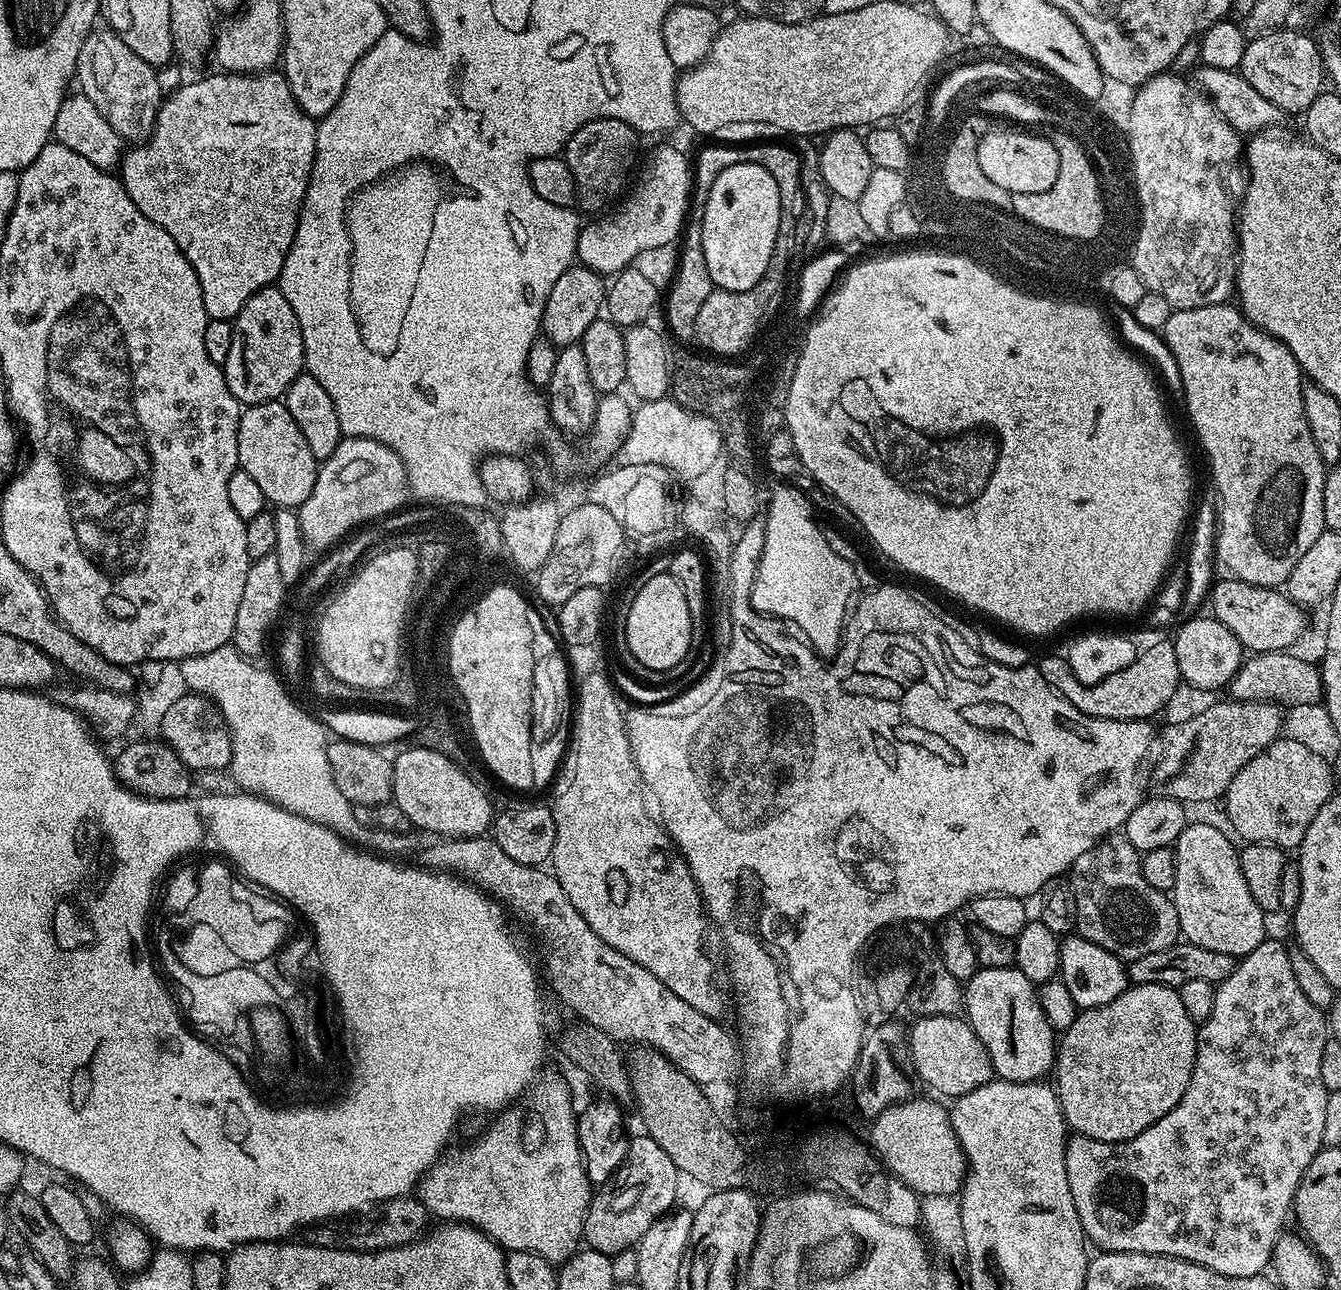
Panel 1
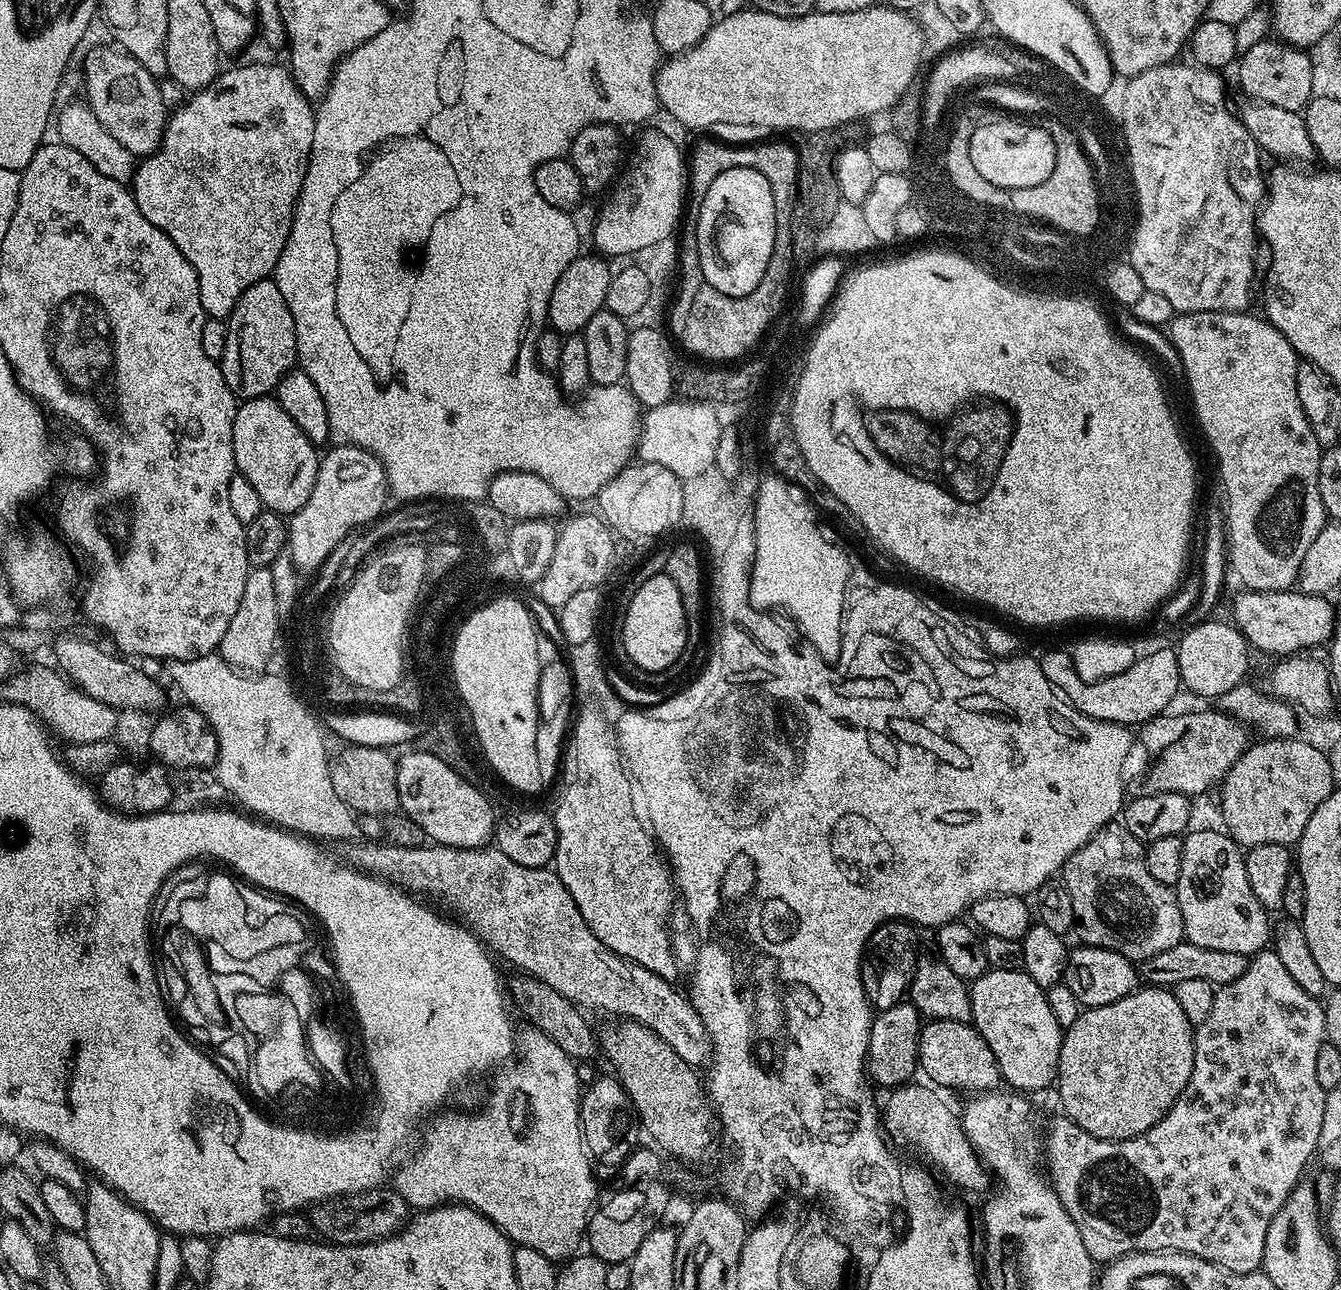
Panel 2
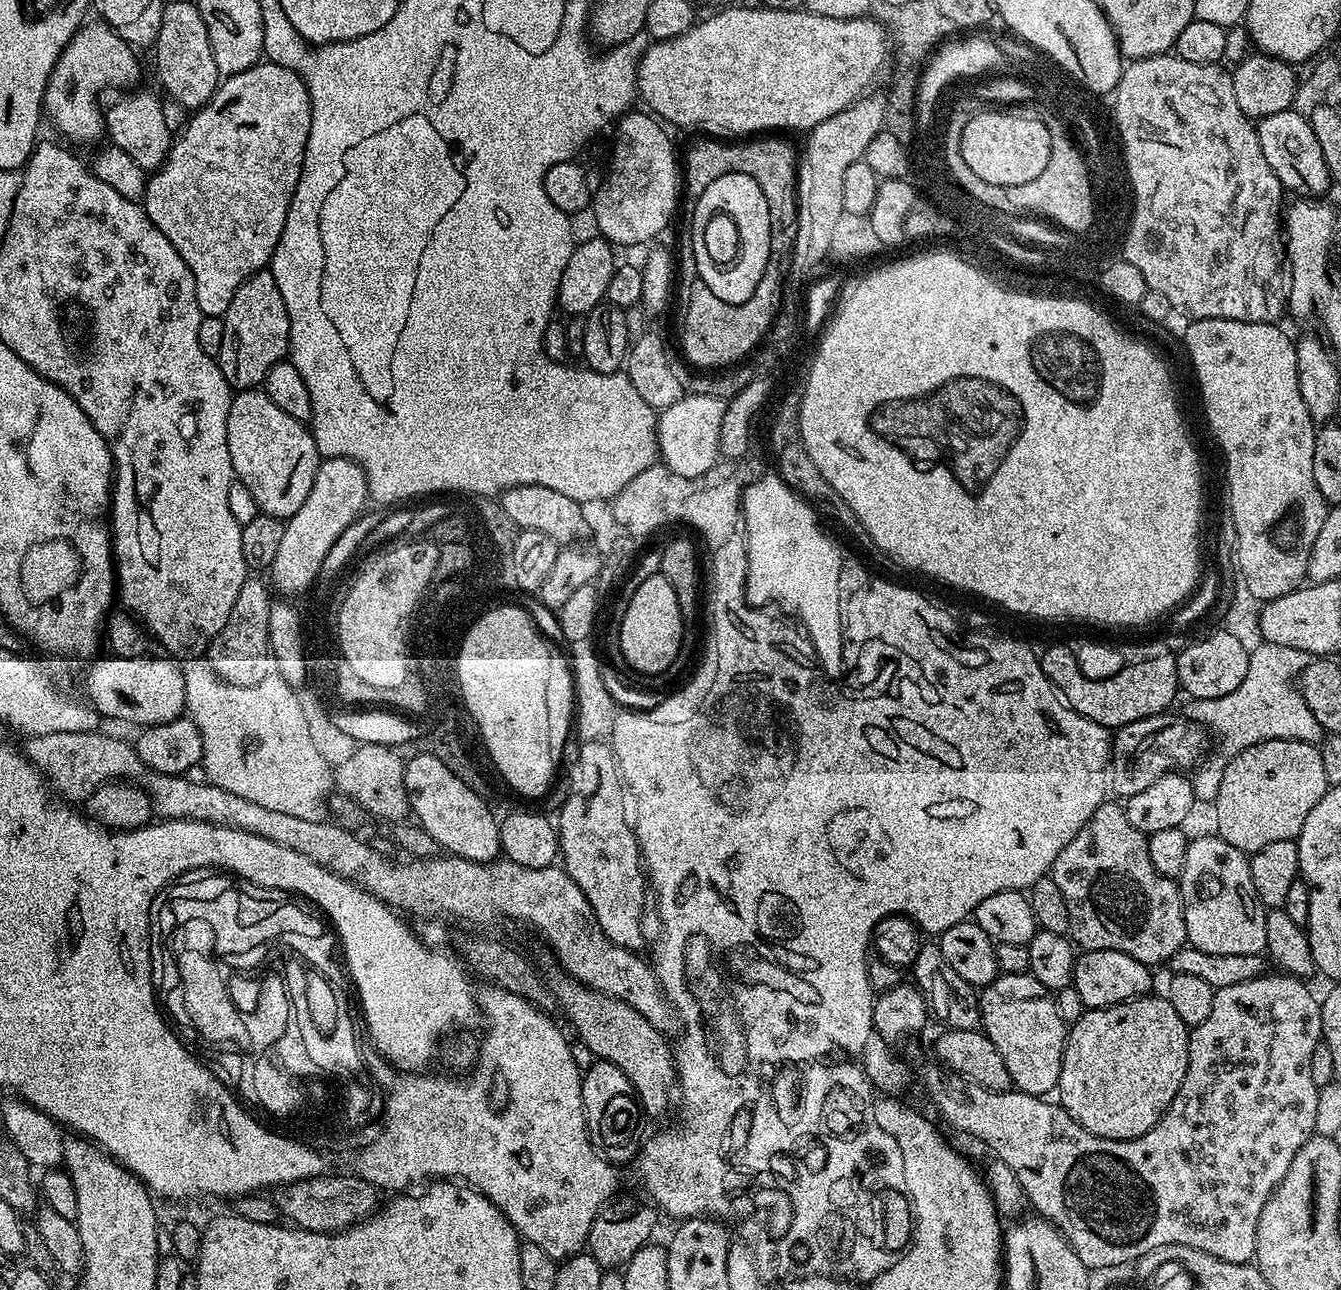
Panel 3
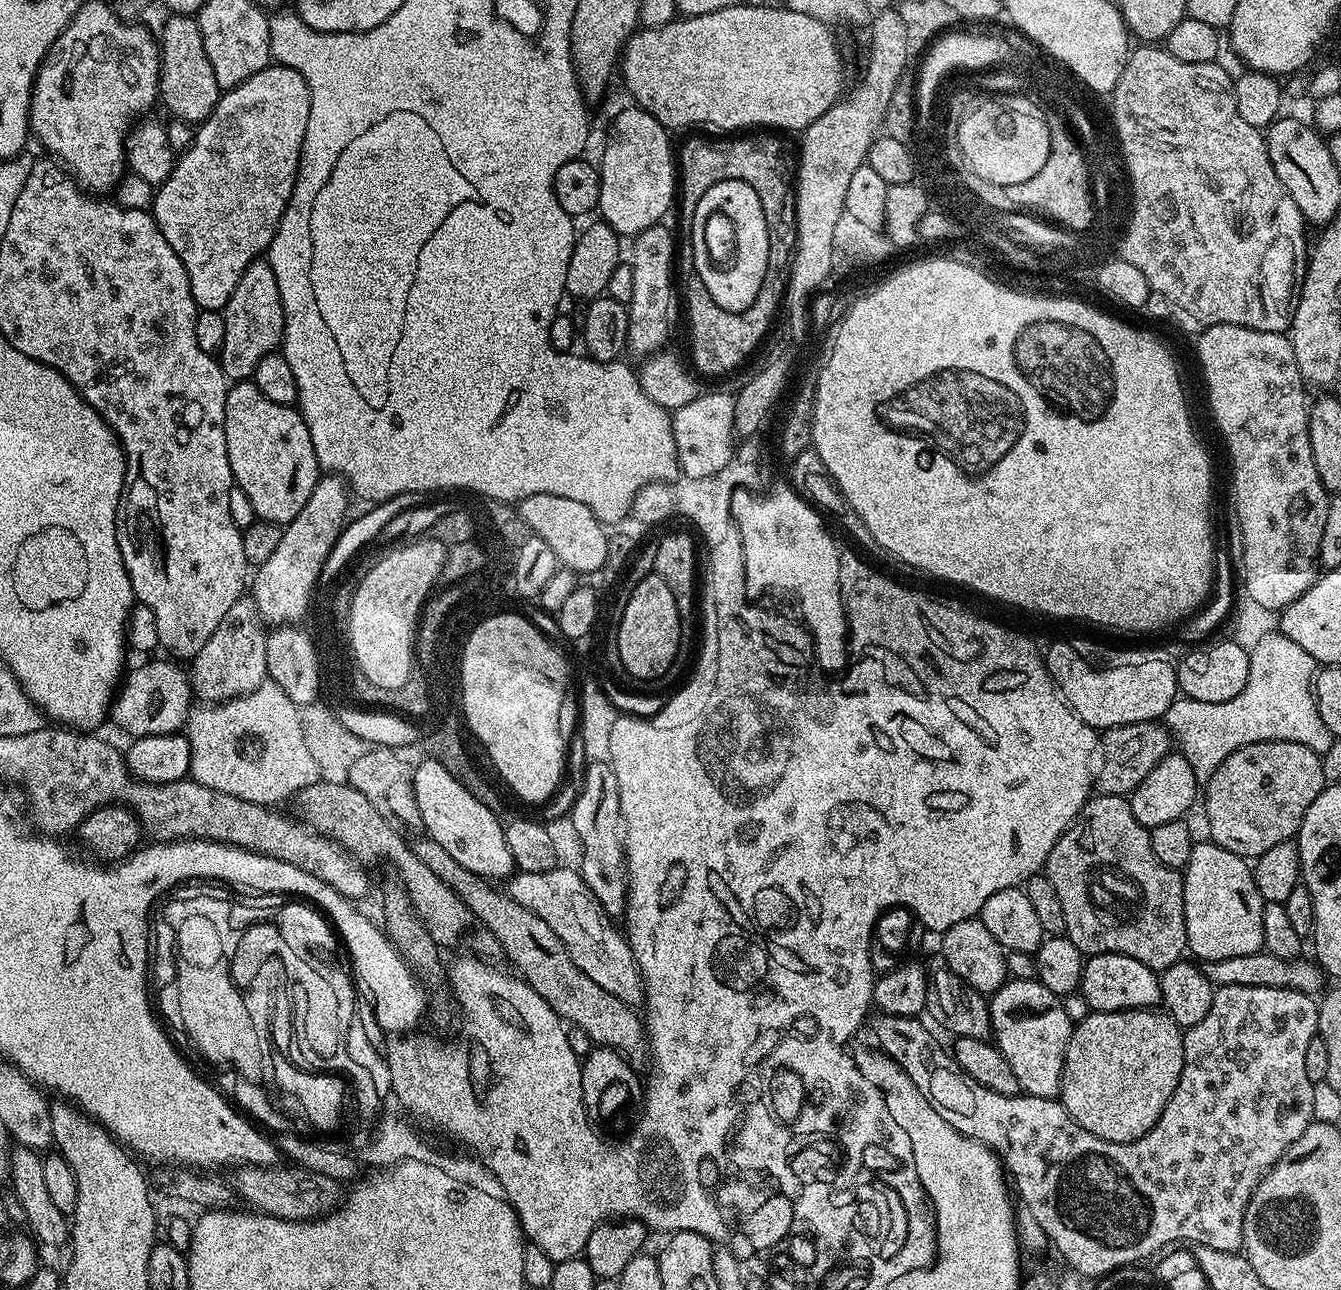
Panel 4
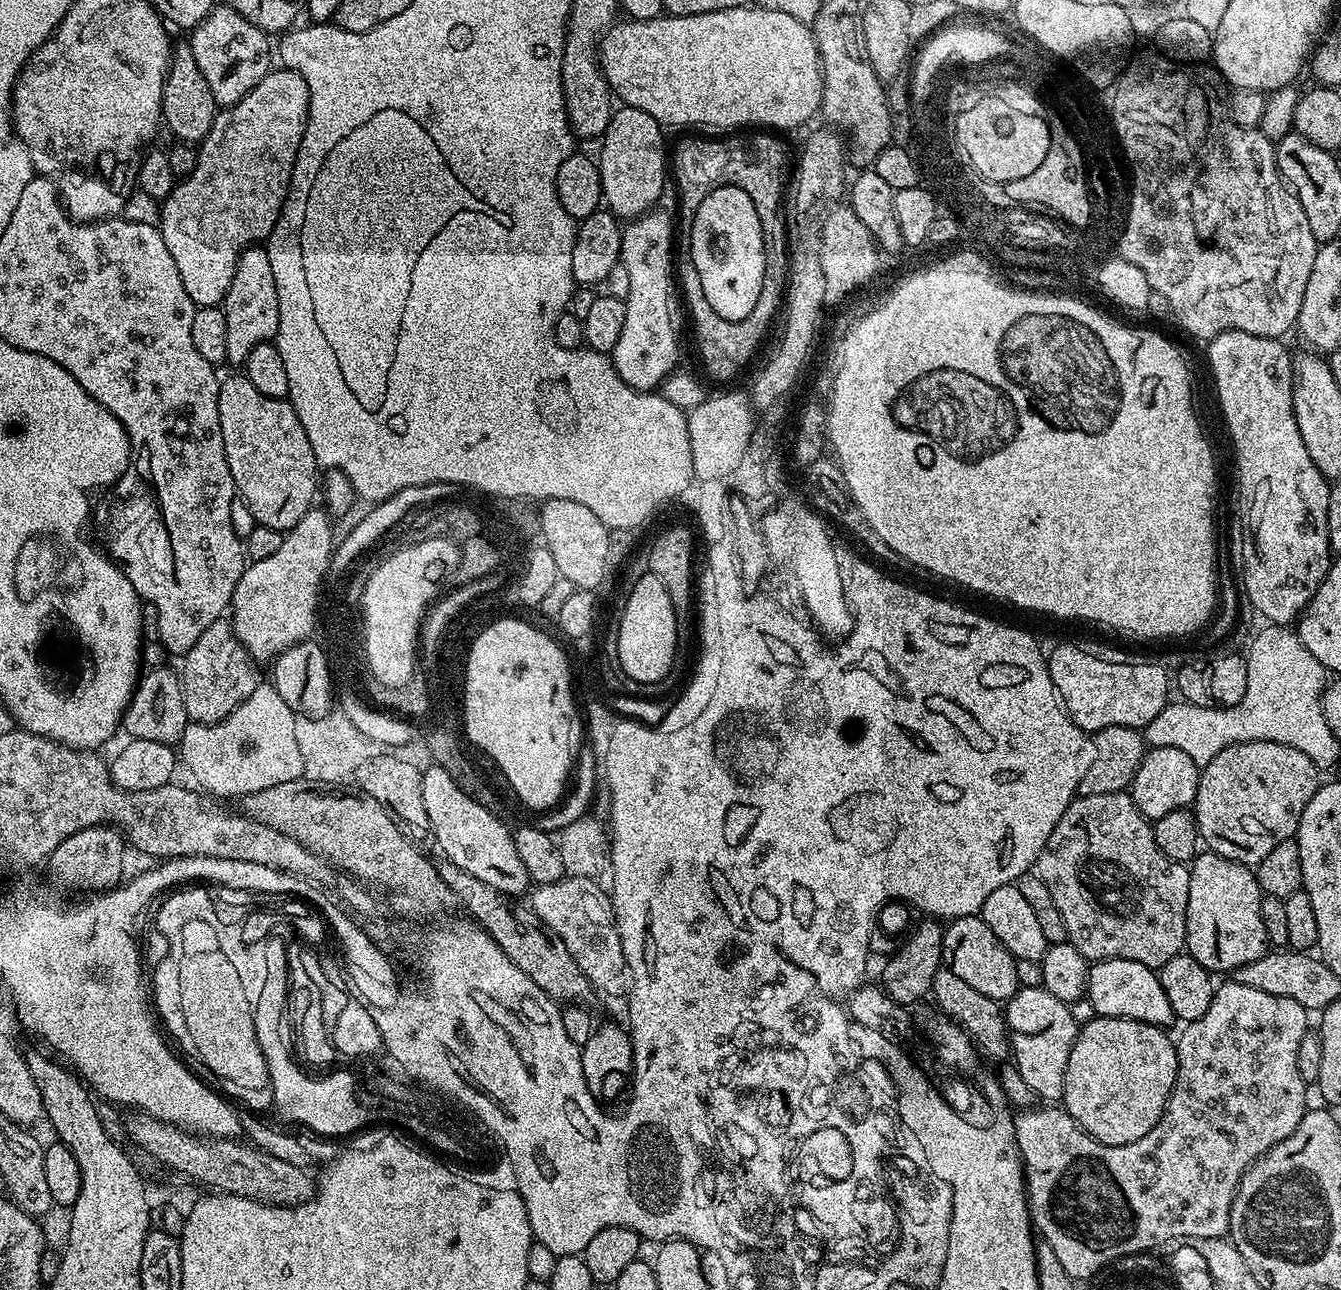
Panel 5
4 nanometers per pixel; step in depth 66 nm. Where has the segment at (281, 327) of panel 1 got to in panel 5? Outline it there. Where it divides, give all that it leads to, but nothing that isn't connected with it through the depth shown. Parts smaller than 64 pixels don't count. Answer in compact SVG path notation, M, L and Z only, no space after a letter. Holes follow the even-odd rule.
M253 246L240 254L230 290L224 296L222 305L226 314L226 354L229 365L244 366L256 346L275 341L278 330L277 283L272 256L264 246Z

